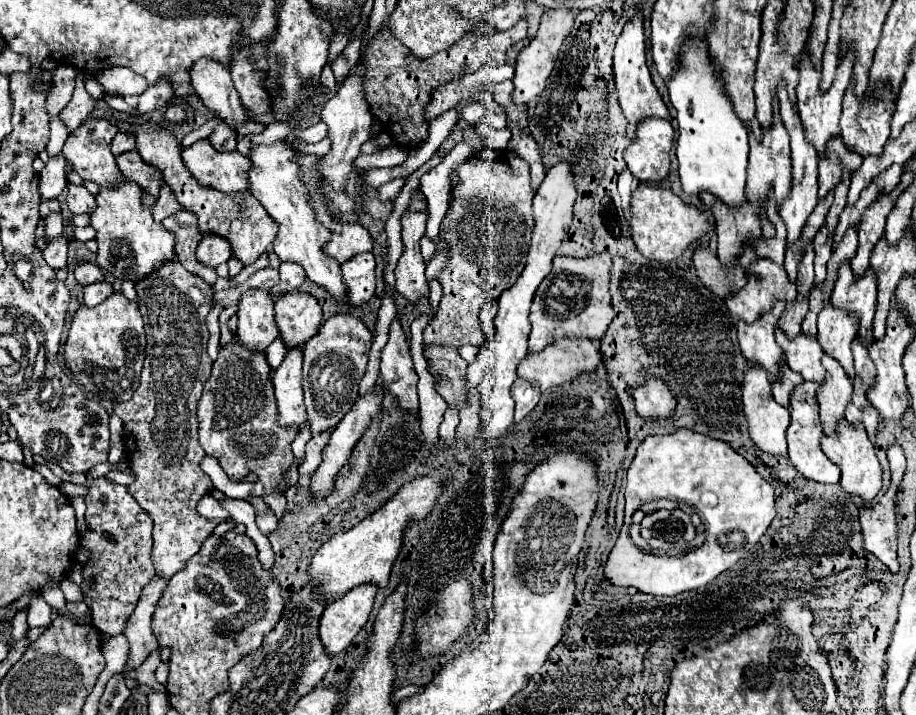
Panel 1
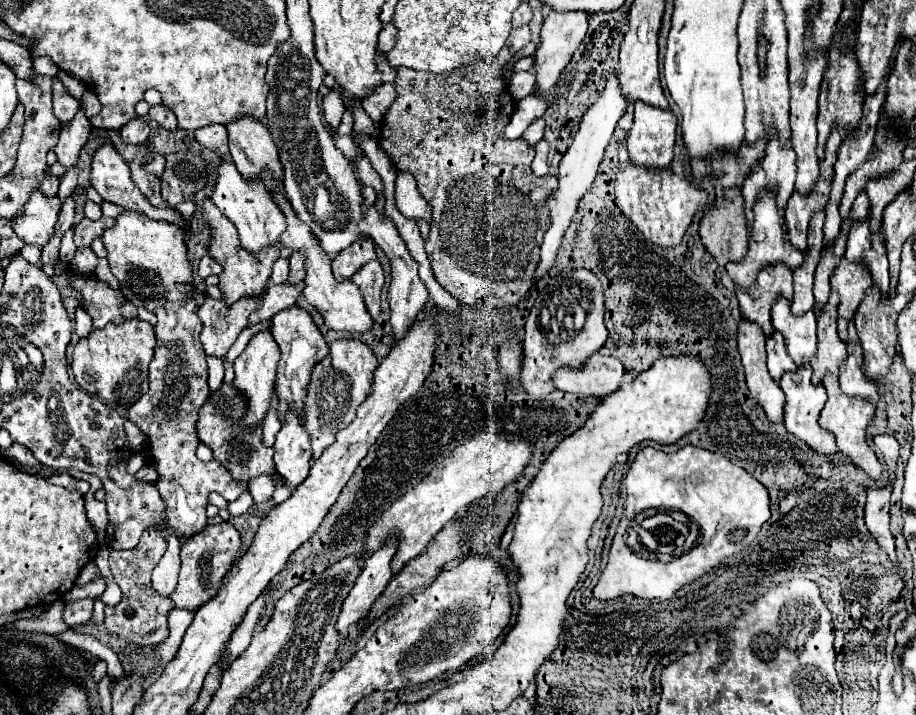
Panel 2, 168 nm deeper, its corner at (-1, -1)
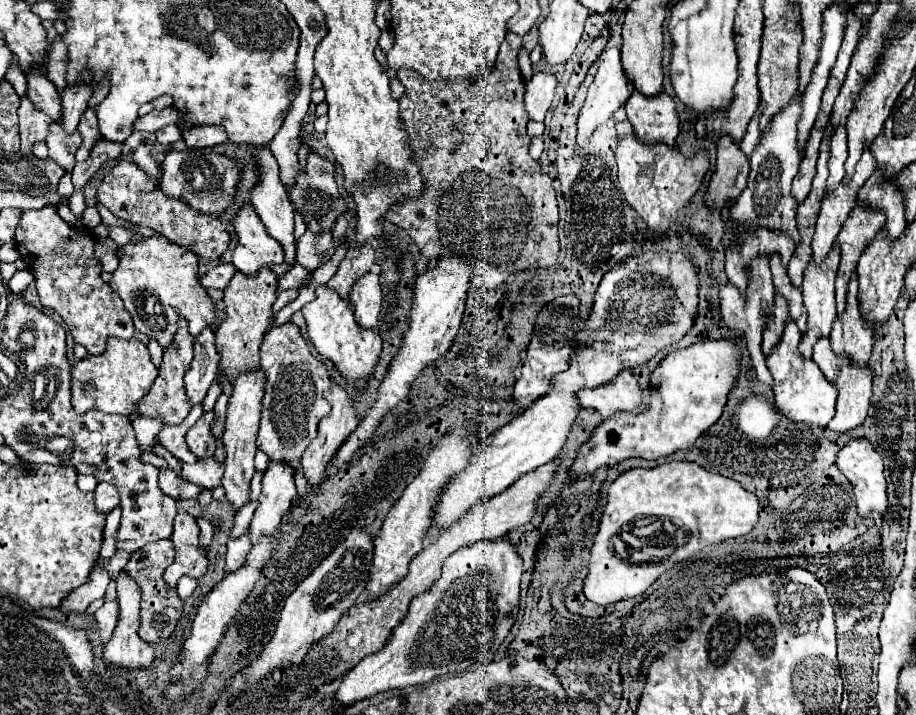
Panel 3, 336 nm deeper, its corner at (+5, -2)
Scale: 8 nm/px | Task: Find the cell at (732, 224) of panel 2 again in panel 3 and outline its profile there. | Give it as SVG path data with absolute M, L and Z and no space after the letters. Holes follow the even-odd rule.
M729 135L717 141L717 169L709 183L707 203L721 209L727 201L735 201L747 185L749 177L749 157L733 145Z

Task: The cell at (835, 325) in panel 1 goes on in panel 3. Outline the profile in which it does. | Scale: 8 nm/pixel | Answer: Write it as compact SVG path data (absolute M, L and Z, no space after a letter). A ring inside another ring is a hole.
M853 209L837 235L837 243L841 247L841 265L835 281L837 289L837 313L845 309L845 293L847 293L847 283L857 267L857 261L861 253L865 251L867 243L877 235L877 231L885 225L885 217L877 213L875 209Z

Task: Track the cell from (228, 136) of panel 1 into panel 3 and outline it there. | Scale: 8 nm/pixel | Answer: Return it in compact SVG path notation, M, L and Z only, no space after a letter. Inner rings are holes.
M199 125L199 127L189 127L183 131L183 141L187 147L193 149L203 149L203 147L213 147L219 143L227 141L225 129L217 125Z

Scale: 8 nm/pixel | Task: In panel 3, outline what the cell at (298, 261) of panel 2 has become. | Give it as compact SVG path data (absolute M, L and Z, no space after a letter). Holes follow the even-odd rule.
M307 229L299 241L297 241L297 263L301 263L303 267L315 271L319 265L327 263L335 249L345 243L349 247L347 237L341 237L339 241L333 239L333 233L313 233L311 229Z

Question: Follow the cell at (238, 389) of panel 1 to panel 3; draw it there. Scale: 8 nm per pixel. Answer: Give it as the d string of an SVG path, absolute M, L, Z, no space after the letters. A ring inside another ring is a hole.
M205 413L185 435L187 447L197 459L213 457L215 453L215 437L211 435L211 421L213 413Z

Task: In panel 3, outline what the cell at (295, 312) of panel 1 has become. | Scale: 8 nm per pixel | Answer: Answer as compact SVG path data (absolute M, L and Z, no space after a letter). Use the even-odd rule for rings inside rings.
M293 323L273 325L265 335L259 353L261 369L265 373L265 395L261 399L257 447L267 453L269 461L285 461L295 467L307 445L317 437L319 421L329 415L329 403L323 393L331 389L331 379L325 365L309 353L299 327Z

